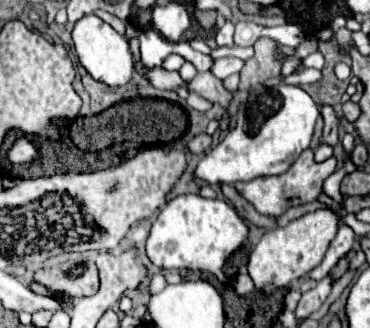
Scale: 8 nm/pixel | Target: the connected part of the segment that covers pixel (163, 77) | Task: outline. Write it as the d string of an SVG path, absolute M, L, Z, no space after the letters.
M130 40L130 46L132 46L132 54L136 54L136 70L140 74L144 74L154 88L160 88L160 90L174 90L178 88L180 84L184 84L180 80L180 74L178 72L168 72L164 68L154 68L154 70L144 70L140 66L140 54L138 54L138 40Z

